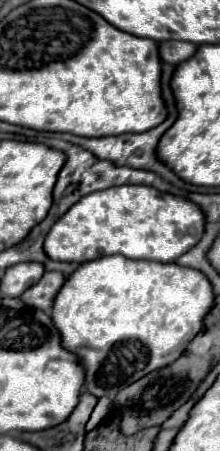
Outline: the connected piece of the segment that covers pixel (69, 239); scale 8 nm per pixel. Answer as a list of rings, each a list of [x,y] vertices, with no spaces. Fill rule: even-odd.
[[[120,185],[86,195],[72,205],[50,229],[44,251],[50,259],[92,261],[102,255],[124,255],[170,263],[192,249],[204,233],[204,213],[190,199],[162,193],[148,185]]]

